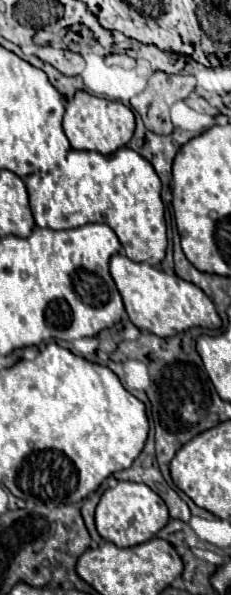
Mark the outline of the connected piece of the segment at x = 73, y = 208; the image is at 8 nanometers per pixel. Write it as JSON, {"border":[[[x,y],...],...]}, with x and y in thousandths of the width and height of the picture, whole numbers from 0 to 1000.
{"border":[[[524,247],[481,261],[429,261],[411,254],[299,254],[290,271],[273,267],[238,277],[221,291],[143,291],[108,301],[134,355],[160,382],[212,385],[333,385],[377,375],[455,375],[515,398],[541,429],[593,442],[645,442],[654,449],[688,449],[714,435],[723,395],[714,395],[714,348],[697,338],[697,304],[671,294],[654,274],[636,274],[576,250]]]}

